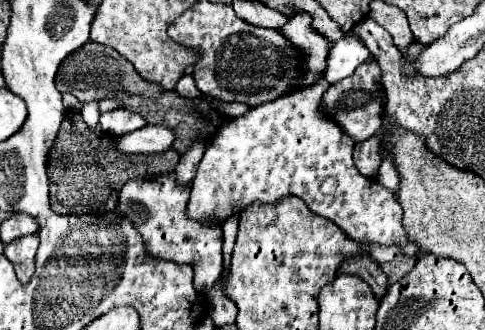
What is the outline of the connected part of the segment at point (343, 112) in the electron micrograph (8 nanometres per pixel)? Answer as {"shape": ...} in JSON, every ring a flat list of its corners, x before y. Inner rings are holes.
{"shape":[[369,60,357,66,353,76,329,86,321,98,321,112,325,112,325,116,329,116,329,120,333,120,355,142,363,142,379,132,379,114,383,98,377,90,375,80,381,80,381,70,375,60]]}

